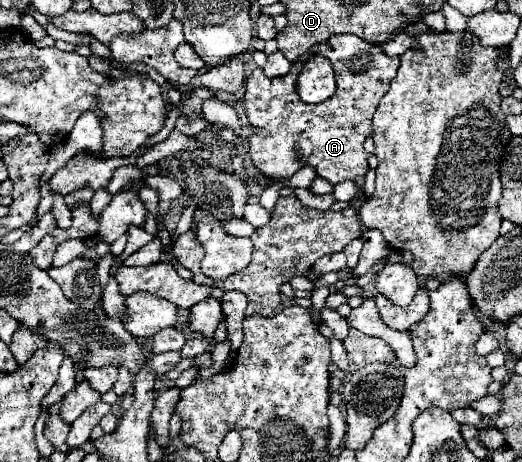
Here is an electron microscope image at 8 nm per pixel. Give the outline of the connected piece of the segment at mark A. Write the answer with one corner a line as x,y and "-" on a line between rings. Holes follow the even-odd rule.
350,34
332,36
312,46
308,52
292,64
286,76
270,80
264,76
262,68
256,68
248,76
244,108
254,128
250,136
250,158
254,166
270,178
290,178
308,164
330,184
364,176
370,170
364,140
372,136
372,116
398,72
400,58
384,56
380,46
366,44
360,36
-
312,54
326,56
336,74
336,94
320,104
304,104
296,94
296,78

